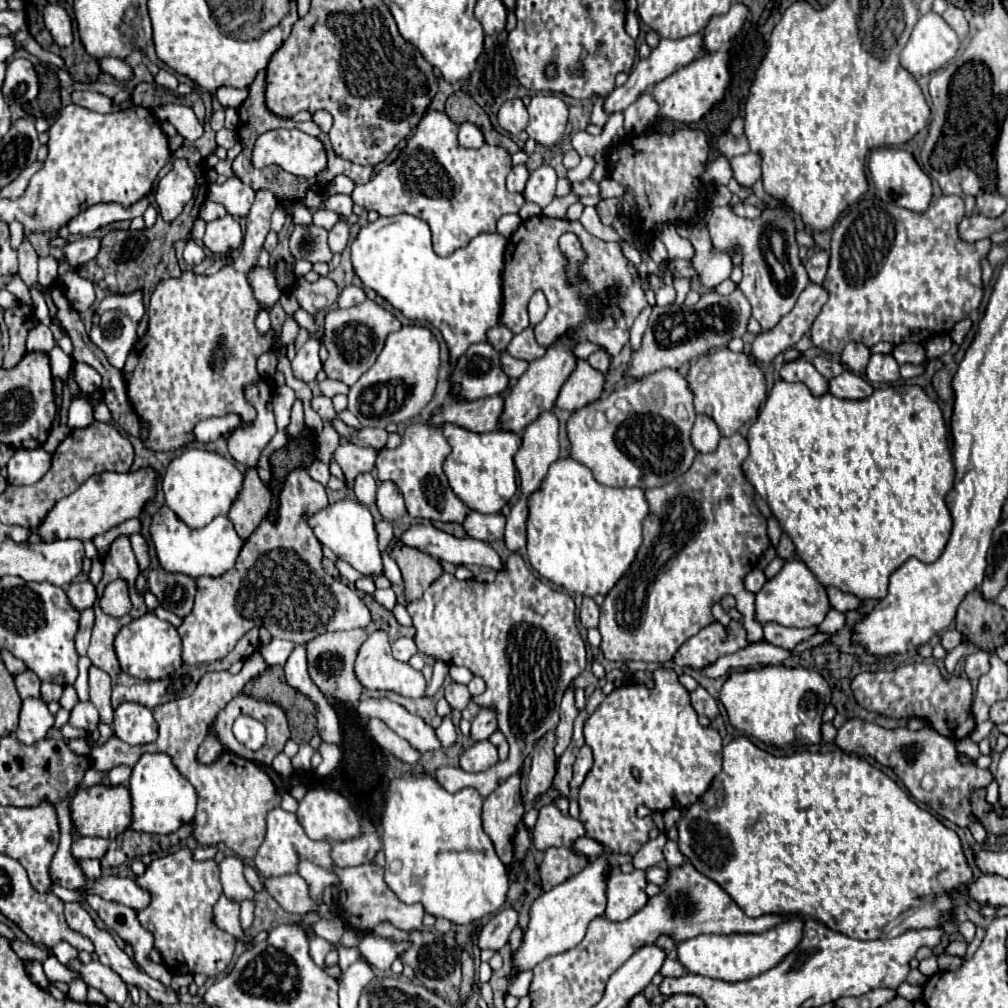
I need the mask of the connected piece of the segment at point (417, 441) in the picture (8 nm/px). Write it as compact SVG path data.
M412 422L398 448L382 448L376 458L376 474L378 478L394 482L406 500L406 510L412 518L434 518L440 522L456 522L464 524L464 518L472 512L448 484L448 478L442 470L446 456L452 452L448 440L444 438L438 426L430 426L424 422Z

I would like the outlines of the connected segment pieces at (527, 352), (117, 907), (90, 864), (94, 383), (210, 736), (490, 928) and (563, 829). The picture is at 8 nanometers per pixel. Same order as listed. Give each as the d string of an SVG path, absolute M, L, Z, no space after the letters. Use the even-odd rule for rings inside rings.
M528 328L528 330L522 330L520 334L516 334L516 336L512 338L512 342L508 344L506 352L508 352L510 356L514 356L514 358L522 358L522 360L532 362L532 360L544 356L546 350L536 342L536 338L534 338L534 334L532 334L532 328Z
M86 896L86 900L92 906L92 910L96 910L96 914L104 920L106 928L114 930L122 940L126 940L134 948L136 962L144 968L144 972L164 982L164 986L170 986L170 980L172 980L170 972L162 964L154 964L146 958L148 952L152 950L152 934L140 926L136 918L136 910L118 902L102 900L100 896Z
M80 860L80 868L86 878L100 878L100 860Z
M76 362L76 366L74 366L74 378L76 378L76 382L78 382L78 386L80 386L80 390L84 394L98 396L102 378L100 378L100 374L94 368L90 368L84 362Z
M214 724L208 728L208 734L206 734L206 740L200 744L198 748L198 754L196 754L196 760L200 764L212 764L216 762L216 758L220 758L220 754L224 752L224 744L220 742L218 734L216 734L216 728Z
M506 908L502 912L498 912L478 934L478 946L480 950L500 950L502 946L508 944L508 936L510 932L516 928L518 924L518 912L514 912L512 908Z
M556 806L540 808L538 822L532 830L532 840L538 850L572 846L580 836L584 836L584 824L580 820L564 816L560 810L556 810Z

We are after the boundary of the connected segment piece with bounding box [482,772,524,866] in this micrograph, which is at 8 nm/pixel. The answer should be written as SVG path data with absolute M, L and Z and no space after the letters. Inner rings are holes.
M520 772L510 776L484 800L484 830L496 846L498 858L510 866L512 862L512 834L516 824L524 816L522 796L520 796Z

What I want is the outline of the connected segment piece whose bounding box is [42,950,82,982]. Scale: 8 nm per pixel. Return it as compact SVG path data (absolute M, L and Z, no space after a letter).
M48 950L48 956L46 956L46 960L42 962L42 966L44 966L44 972L46 972L46 976L48 976L50 982L58 982L58 980L70 982L70 980L74 980L74 978L82 978L78 970L72 970L72 968L68 968L68 966L60 964L60 962L56 960L56 956L54 956L52 950Z

